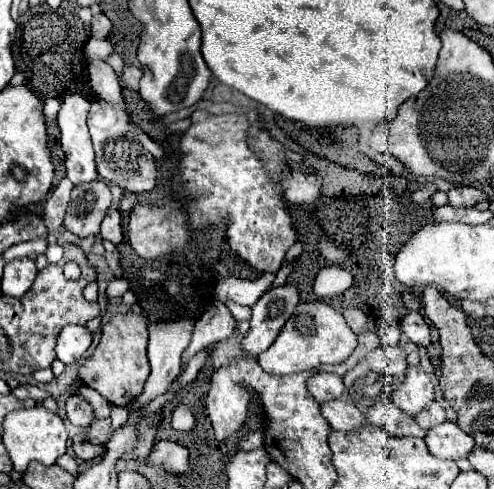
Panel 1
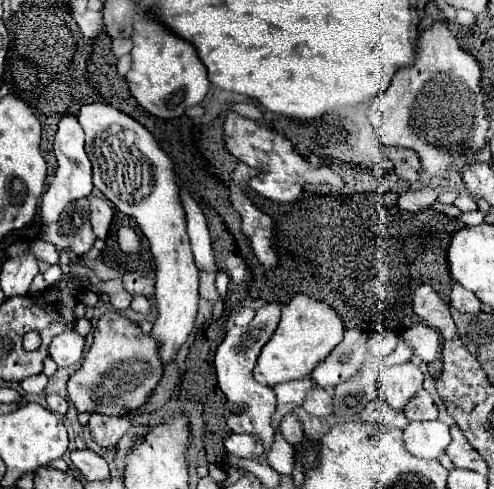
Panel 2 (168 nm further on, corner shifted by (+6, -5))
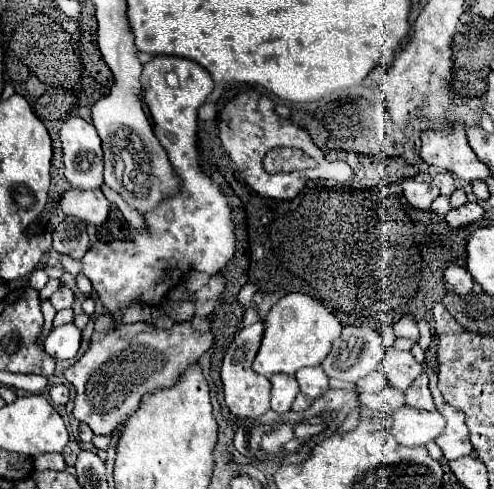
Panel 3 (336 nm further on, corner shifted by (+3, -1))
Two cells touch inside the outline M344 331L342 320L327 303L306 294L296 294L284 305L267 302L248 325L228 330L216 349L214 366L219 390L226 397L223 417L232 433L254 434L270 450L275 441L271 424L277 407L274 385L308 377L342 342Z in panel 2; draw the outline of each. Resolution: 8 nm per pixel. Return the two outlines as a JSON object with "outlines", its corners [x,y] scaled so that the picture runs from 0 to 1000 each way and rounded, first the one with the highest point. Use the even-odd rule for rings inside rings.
{"outlines":[[[[599,601],[585,620],[569,624],[569,652],[538,706],[524,720],[512,755],[522,783],[553,791],[563,783],[617,775],[632,757],[664,732],[668,720],[692,699],[698,669],[684,642],[662,620],[619,601]]],[[[540,618],[510,656],[496,667],[474,667],[457,679],[449,701],[435,720],[433,748],[443,798],[457,812],[451,853],[470,885],[506,885],[528,900],[536,918],[547,920],[557,898],[557,879],[549,867],[551,849],[559,843],[561,816],[553,791],[540,791],[518,779],[512,765],[524,720],[538,706],[569,652],[569,620]]]]}

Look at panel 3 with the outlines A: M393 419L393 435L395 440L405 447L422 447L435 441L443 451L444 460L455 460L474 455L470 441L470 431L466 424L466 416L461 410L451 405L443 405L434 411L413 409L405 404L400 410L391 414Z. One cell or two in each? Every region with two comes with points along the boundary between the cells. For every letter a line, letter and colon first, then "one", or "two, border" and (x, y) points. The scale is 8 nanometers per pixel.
A: two, border (437, 409), (445, 419), (445, 426), (435, 441)

